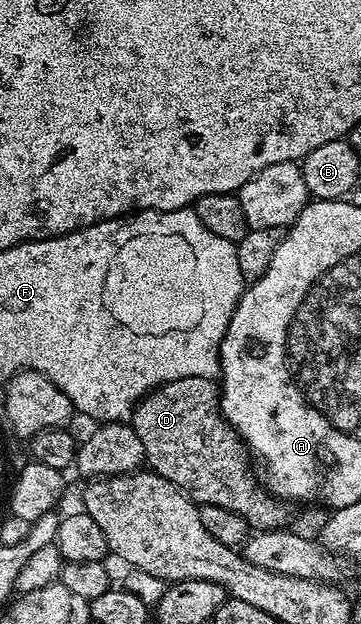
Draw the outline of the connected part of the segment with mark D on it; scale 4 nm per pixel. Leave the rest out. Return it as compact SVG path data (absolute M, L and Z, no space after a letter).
M178 378L174 382L155 388L138 401L130 417L132 429L142 441L147 467L178 486L197 505L209 504L234 510L234 514L246 518L249 529L282 528L289 522L287 503L269 494L263 487L256 488L256 480L248 473L250 453L244 439L220 414L220 389L216 380L210 378Z

